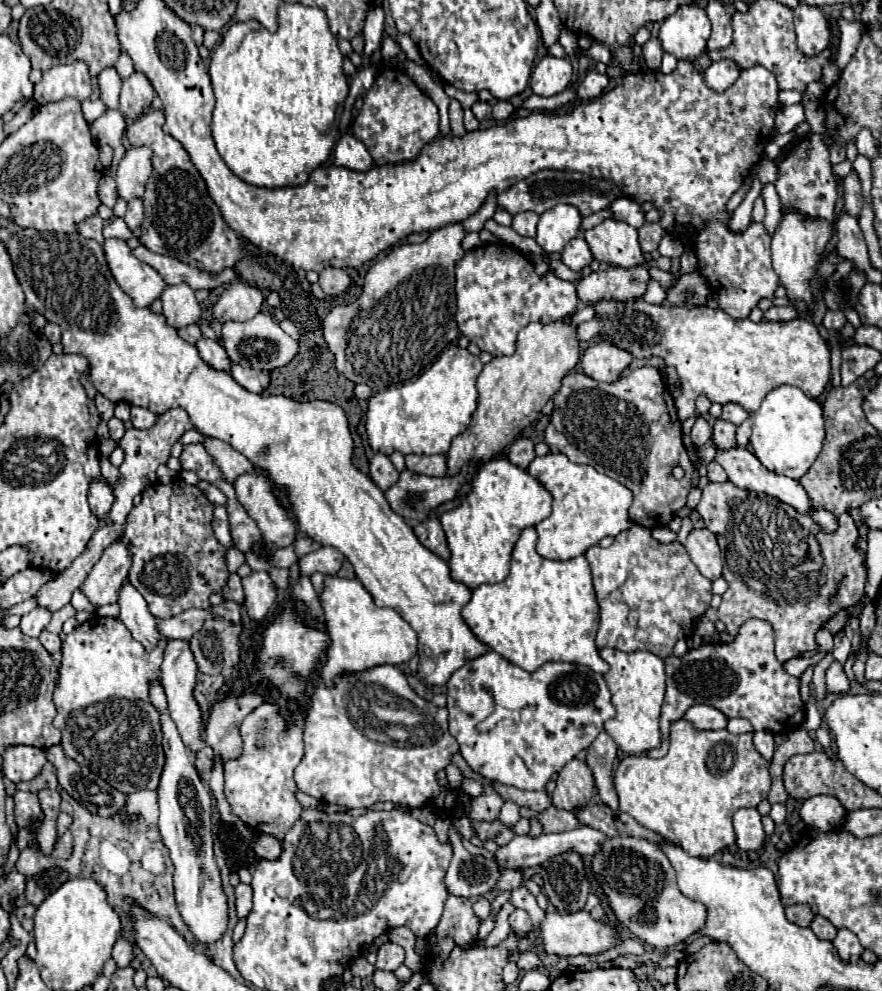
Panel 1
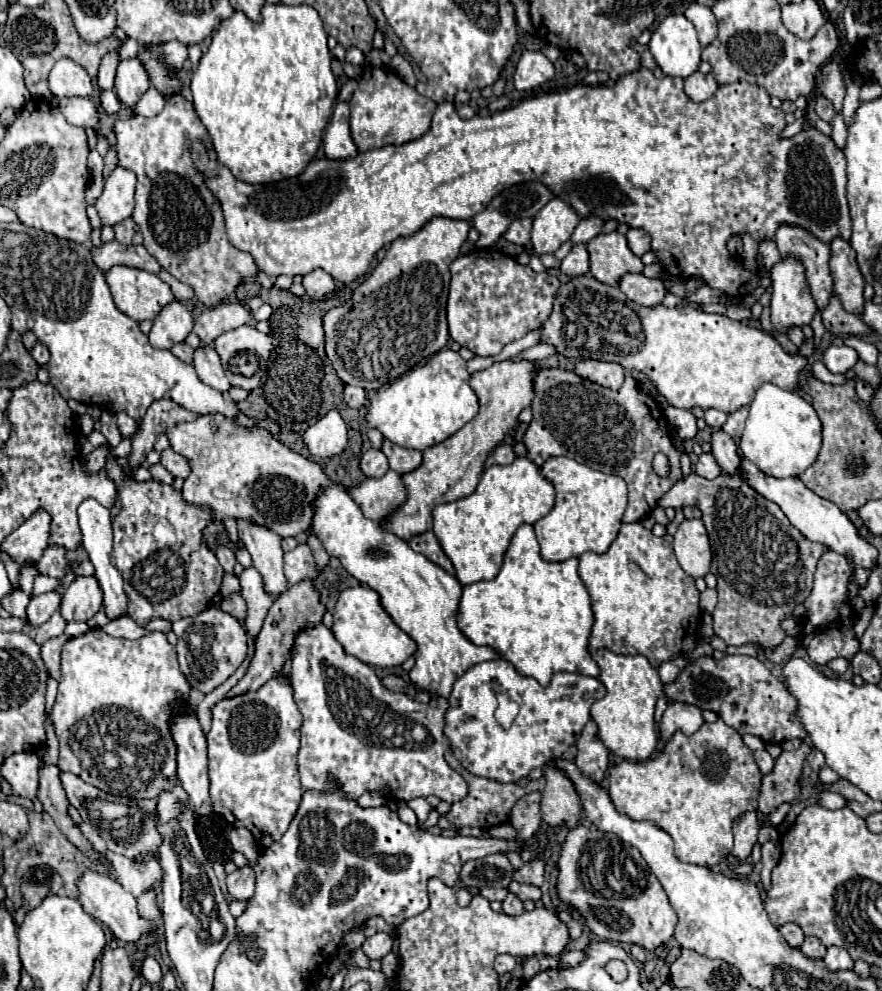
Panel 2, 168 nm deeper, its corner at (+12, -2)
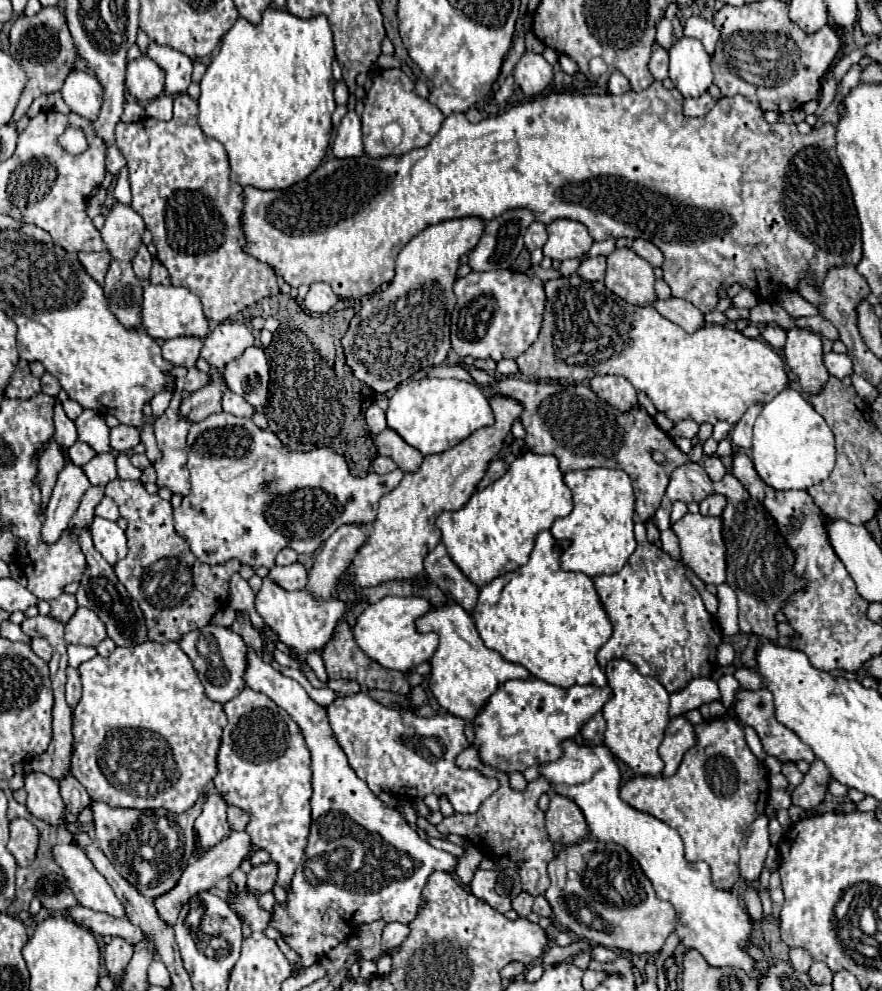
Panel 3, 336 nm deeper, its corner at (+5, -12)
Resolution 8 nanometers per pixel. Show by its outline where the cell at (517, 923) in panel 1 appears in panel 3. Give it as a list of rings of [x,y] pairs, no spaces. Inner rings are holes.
[[[522,891],[516,899],[512,899],[512,909],[520,915],[520,917],[528,917],[530,915],[530,911],[532,911],[532,897],[526,893],[526,891]]]

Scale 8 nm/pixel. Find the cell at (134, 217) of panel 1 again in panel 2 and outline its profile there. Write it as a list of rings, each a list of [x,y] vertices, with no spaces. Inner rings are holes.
[[[127,219],[119,225],[115,225],[115,239],[123,245],[131,245],[133,241],[133,235],[135,235],[135,221],[133,219]]]

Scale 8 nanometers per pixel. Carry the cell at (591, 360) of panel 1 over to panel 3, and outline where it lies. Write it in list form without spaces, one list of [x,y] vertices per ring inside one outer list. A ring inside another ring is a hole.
[[[596,375],[590,379],[590,387],[598,397],[608,401],[610,405],[622,409],[630,409],[630,405],[636,405],[636,389],[626,377],[620,375]]]

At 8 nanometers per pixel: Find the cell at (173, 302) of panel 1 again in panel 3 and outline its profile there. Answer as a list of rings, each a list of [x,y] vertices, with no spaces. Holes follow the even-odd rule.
[[[174,337],[164,341],[162,345],[162,357],[170,361],[172,365],[180,367],[194,367],[196,359],[202,349],[202,339],[200,337]]]

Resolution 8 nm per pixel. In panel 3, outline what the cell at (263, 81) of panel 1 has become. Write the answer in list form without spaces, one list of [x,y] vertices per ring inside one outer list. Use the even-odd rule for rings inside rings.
[[[268,7],[260,25],[252,25],[240,17],[226,33],[218,55],[200,81],[198,123],[208,137],[224,145],[230,159],[230,179],[234,183],[256,189],[288,189],[304,181],[322,163],[332,135],[332,113],[336,109],[332,59],[332,31],[324,15],[300,19],[284,9]]]

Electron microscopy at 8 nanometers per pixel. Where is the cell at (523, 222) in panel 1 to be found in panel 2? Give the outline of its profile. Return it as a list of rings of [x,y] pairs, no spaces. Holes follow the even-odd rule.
[[[517,219],[517,221],[513,221],[511,227],[505,233],[505,239],[515,243],[515,245],[527,247],[531,243],[531,223],[533,223],[533,219]]]

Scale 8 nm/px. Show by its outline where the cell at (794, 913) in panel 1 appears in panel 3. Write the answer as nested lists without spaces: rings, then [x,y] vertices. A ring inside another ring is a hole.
[[[790,947],[790,963],[796,971],[808,971],[812,965],[812,957],[804,947]]]

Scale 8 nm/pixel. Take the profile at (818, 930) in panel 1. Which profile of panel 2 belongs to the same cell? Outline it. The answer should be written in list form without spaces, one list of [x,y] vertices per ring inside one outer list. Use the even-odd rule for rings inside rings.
[[[805,937],[803,945],[801,945],[801,953],[807,959],[823,959],[825,957],[825,947],[817,937]]]

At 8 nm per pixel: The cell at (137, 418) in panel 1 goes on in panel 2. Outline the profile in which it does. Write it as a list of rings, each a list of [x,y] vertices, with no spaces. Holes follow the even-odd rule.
[[[117,413],[117,427],[123,437],[131,437],[137,431],[137,421],[131,419],[127,413]]]

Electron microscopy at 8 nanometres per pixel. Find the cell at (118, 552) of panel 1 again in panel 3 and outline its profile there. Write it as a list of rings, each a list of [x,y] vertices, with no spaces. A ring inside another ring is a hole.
[[[78,607],[72,619],[64,627],[64,639],[68,643],[80,643],[80,645],[98,645],[102,639],[106,639],[104,623],[100,621],[98,613],[86,607]]]

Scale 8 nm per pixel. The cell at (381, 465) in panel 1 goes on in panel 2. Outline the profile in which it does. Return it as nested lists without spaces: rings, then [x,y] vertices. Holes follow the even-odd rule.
[[[369,449],[361,455],[361,471],[367,477],[383,477],[387,473],[387,457],[381,449]]]

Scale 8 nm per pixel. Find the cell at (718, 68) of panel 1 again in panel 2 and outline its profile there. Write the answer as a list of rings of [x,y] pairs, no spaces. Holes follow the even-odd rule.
[[[697,71],[697,73],[693,73],[691,77],[685,79],[685,95],[695,103],[701,103],[701,101],[709,99],[717,91],[717,87],[719,85],[717,85],[713,73],[703,75],[703,73]]]

